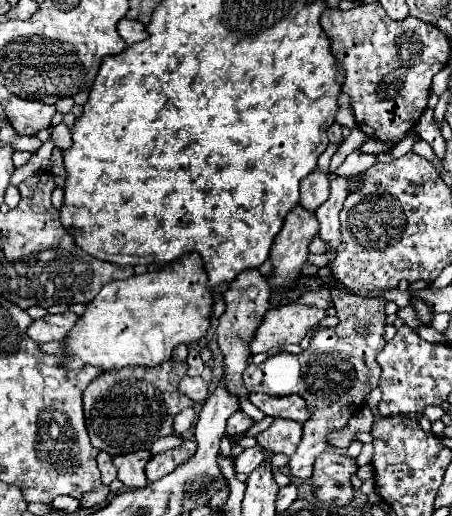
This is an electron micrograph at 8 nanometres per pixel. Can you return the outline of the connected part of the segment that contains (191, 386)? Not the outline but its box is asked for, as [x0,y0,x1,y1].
[180,376,210,402]

